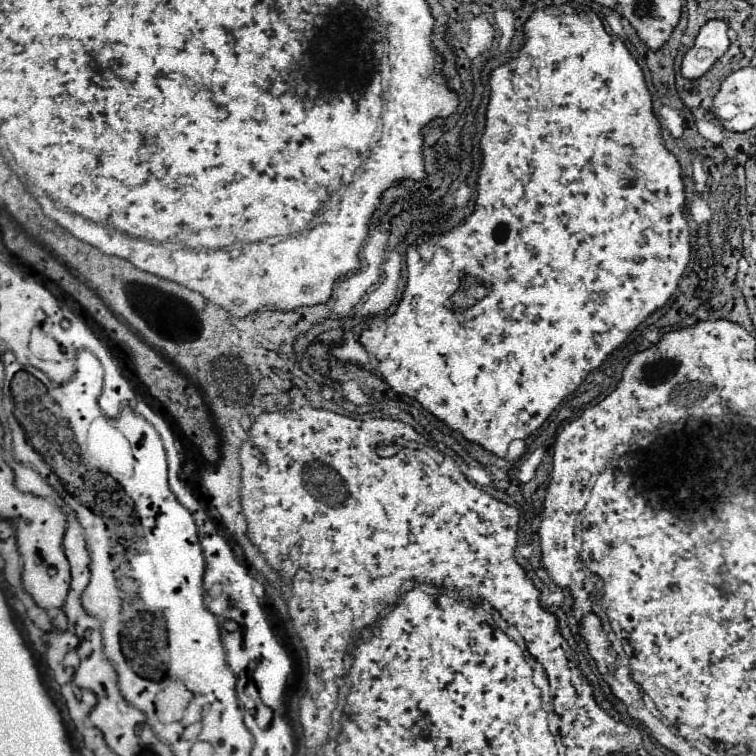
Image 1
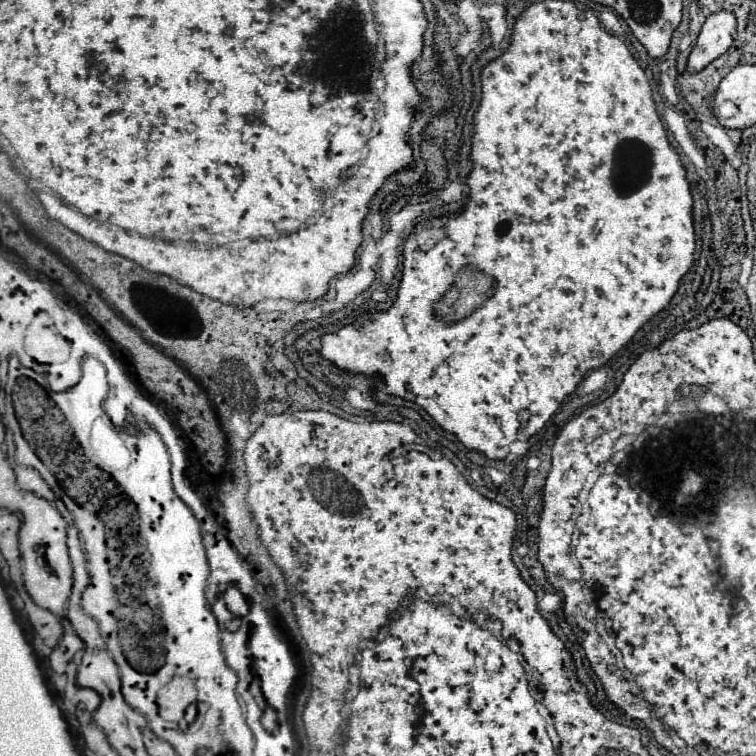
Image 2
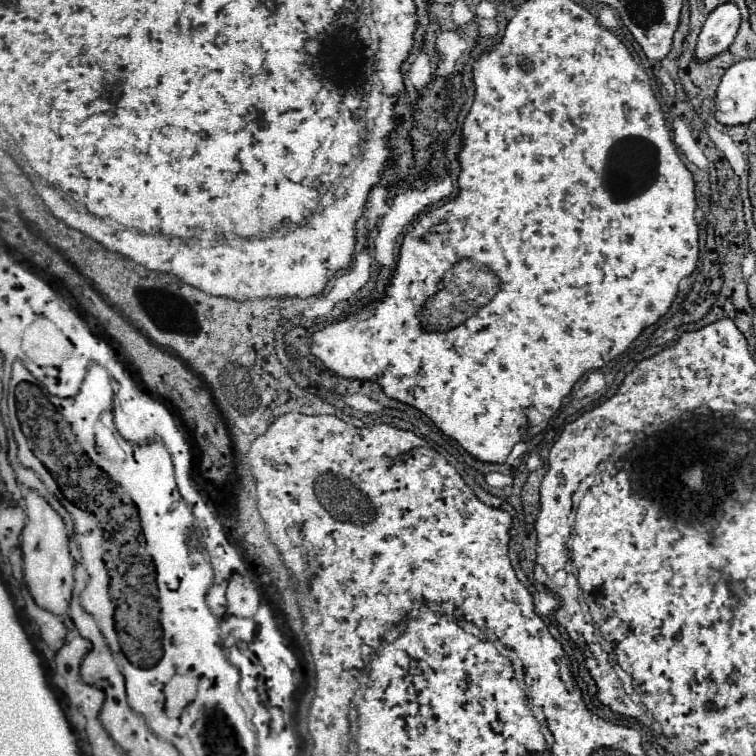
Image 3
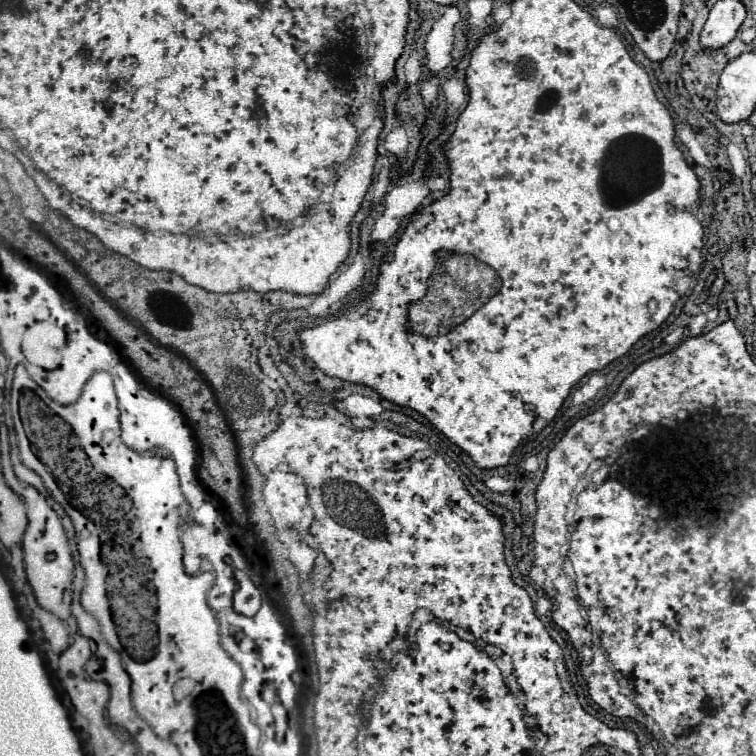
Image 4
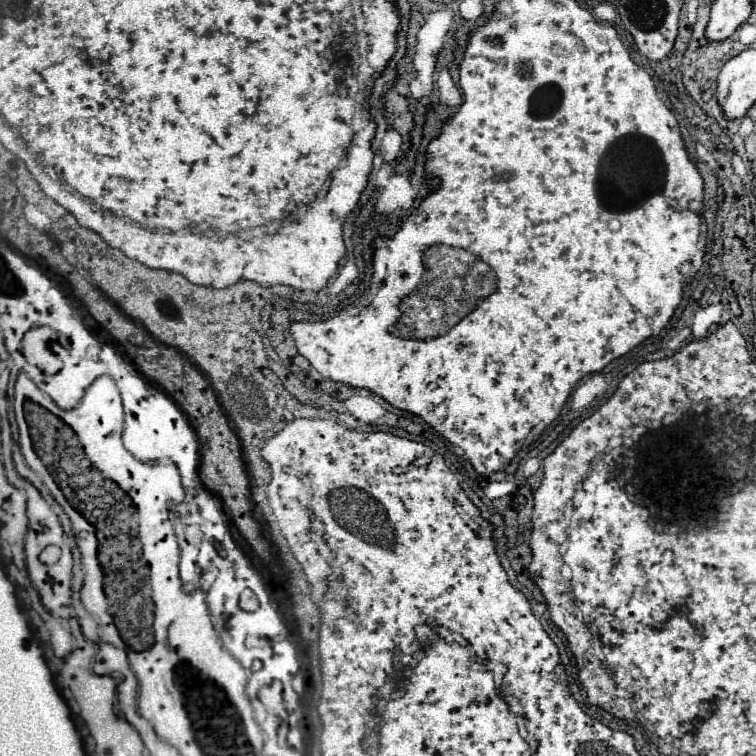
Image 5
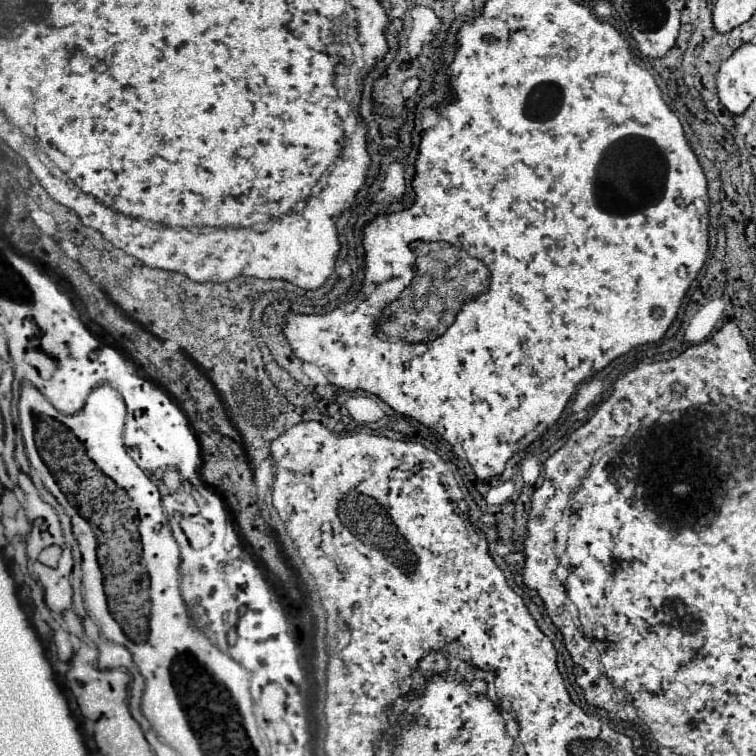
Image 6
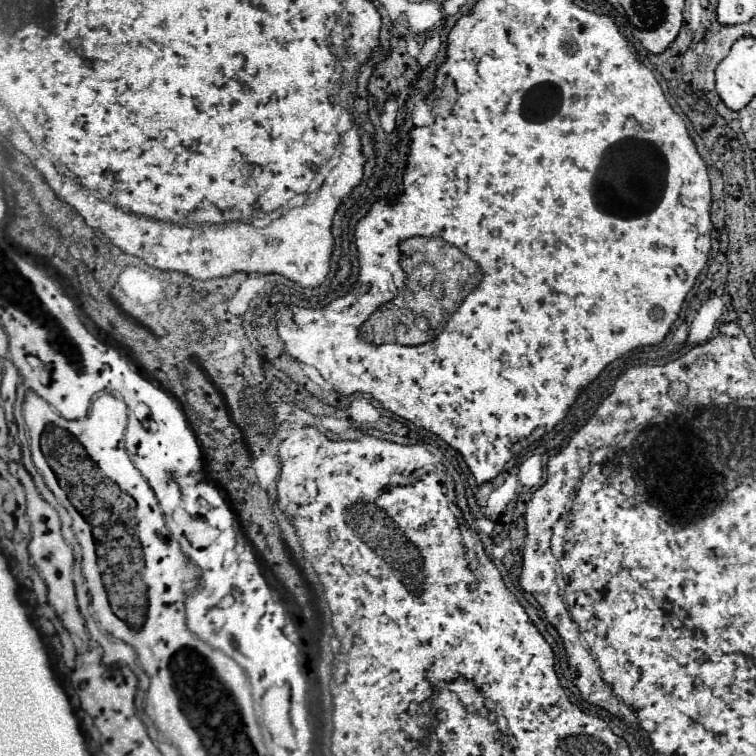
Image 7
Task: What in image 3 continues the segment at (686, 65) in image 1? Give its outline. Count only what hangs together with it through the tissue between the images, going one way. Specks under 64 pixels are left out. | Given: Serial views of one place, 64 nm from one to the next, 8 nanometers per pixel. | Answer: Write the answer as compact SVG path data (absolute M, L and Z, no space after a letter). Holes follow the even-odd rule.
M734 4L718 6L714 12L710 12L710 16L702 26L694 58L698 62L706 62L728 50L738 28L740 28L740 10Z

